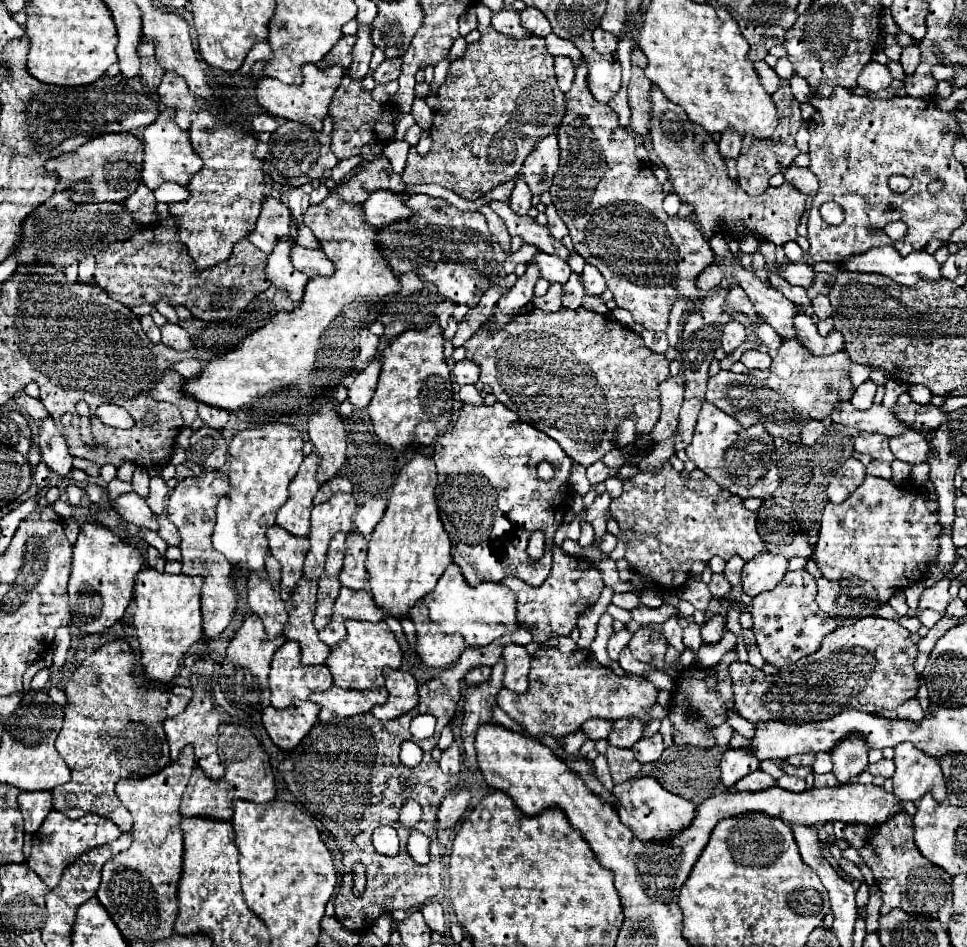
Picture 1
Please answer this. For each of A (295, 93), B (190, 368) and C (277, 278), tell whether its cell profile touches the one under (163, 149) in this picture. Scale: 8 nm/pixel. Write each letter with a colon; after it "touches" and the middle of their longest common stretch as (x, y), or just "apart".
A: apart
B: apart
C: apart

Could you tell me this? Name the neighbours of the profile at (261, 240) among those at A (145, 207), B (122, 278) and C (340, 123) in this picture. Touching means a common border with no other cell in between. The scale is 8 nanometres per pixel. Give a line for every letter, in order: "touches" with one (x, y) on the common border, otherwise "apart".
A: apart
B: touches (257, 247)
C: apart

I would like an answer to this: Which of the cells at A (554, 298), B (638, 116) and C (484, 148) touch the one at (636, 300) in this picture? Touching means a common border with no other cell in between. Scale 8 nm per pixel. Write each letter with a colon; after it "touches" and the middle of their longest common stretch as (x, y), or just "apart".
A: apart
B: touches (633, 132)
C: touches (564, 113)

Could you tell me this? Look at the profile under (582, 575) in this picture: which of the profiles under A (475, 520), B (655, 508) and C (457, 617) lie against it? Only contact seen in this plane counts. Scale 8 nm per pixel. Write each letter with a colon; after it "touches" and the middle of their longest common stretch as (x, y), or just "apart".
A: touches (526, 582)
B: apart
C: touches (515, 600)

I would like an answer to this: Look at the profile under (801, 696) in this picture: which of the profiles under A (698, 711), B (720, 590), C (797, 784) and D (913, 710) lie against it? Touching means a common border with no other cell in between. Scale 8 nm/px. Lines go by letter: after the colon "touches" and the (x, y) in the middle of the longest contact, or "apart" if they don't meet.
A: touches (732, 685)
B: apart
C: apart
D: touches (897, 706)

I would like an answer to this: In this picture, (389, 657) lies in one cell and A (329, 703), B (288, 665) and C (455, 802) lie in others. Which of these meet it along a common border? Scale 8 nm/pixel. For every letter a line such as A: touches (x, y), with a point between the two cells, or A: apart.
A: touches (357, 689)
B: touches (329, 672)
C: apart

